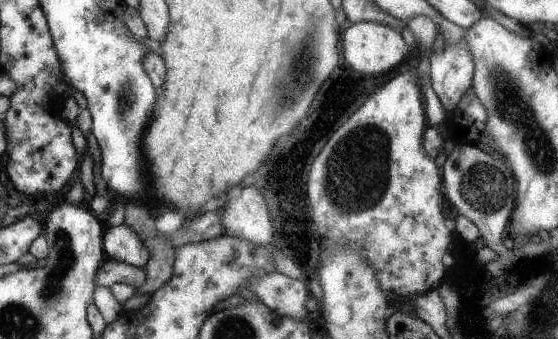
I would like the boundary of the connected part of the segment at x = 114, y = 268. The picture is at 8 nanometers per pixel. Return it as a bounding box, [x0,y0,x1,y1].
[94,260,146,289]

